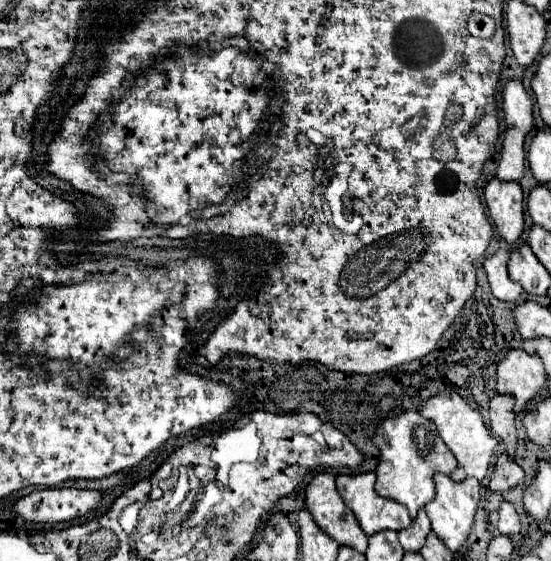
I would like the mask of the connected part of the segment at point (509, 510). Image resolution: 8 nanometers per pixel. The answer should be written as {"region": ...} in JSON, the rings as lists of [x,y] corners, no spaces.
{"region":[[[503,501],[499,507],[499,533],[503,535],[515,535],[519,533],[521,523],[515,507],[509,501]]]}

